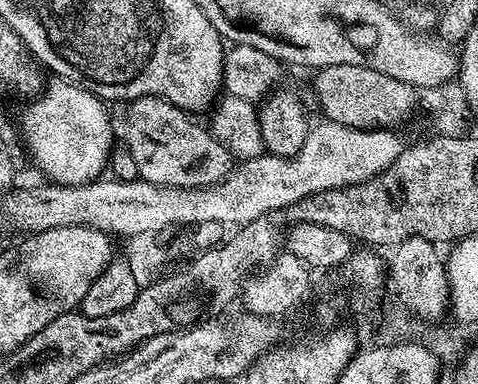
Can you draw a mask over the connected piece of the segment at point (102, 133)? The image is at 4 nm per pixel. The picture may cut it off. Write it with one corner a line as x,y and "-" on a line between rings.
53,78
40,96
26,104
21,116
21,140
46,181
76,185
102,179
114,151
113,124
105,109
106,101
78,84

